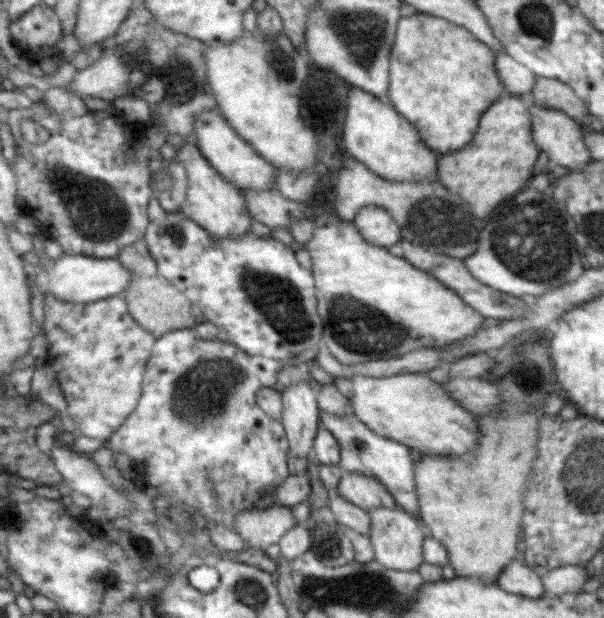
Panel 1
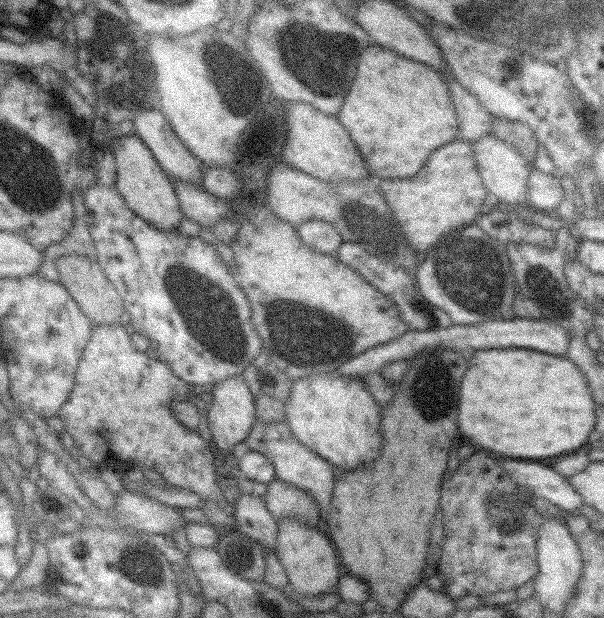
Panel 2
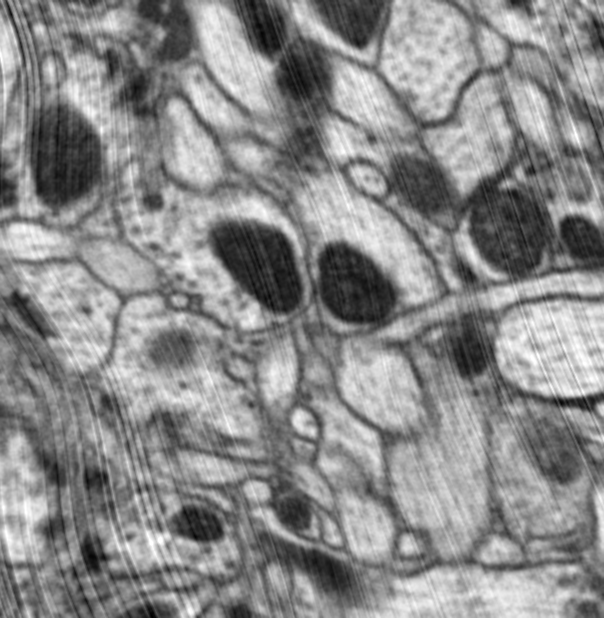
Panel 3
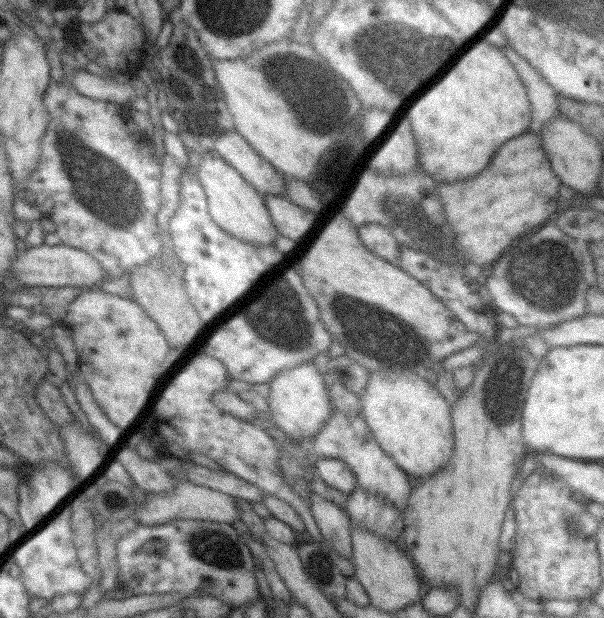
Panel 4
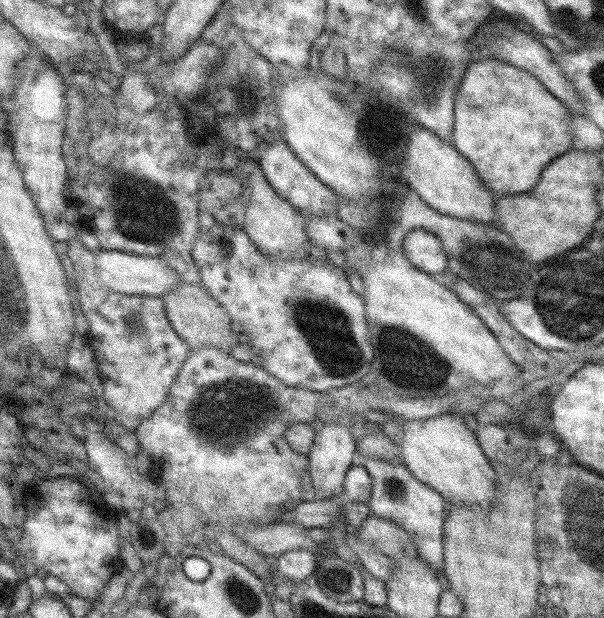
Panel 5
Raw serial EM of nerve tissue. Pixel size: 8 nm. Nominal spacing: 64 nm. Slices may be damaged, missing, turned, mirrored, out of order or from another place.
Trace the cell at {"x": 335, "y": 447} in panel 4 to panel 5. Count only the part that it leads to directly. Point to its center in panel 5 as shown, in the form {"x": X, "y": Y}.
{"x": 395, "y": 494}

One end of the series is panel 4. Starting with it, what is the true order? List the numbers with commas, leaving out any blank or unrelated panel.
4, 2, 3, 1, 5

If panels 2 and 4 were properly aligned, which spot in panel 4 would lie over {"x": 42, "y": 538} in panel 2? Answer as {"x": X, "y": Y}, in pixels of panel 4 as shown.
{"x": 110, "y": 543}

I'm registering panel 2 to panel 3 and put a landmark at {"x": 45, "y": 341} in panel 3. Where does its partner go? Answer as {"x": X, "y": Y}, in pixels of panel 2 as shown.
{"x": 8, "y": 372}

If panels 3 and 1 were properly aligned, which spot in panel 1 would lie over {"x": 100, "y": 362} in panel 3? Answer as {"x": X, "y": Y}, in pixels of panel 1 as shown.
{"x": 126, "y": 420}

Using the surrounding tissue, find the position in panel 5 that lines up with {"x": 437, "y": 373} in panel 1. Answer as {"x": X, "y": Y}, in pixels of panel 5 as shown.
{"x": 469, "y": 414}

